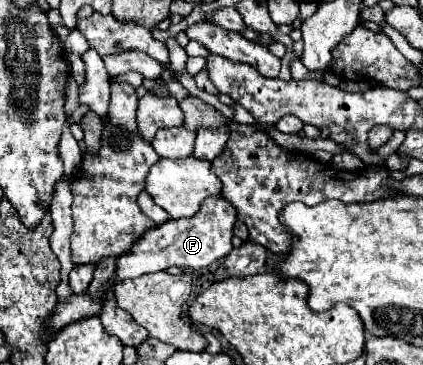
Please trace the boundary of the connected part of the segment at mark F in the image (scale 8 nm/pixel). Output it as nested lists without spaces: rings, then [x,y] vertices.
[[[207,197],[207,201],[203,201],[195,217],[177,219],[177,221],[171,219],[159,225],[157,229],[151,229],[145,237],[141,237],[141,241],[135,243],[135,247],[127,255],[119,257],[115,281],[139,277],[145,273],[165,271],[167,267],[173,267],[173,265],[201,269],[223,259],[233,249],[231,237],[233,237],[235,219],[237,219],[237,213],[231,203],[223,201],[223,197]]]

